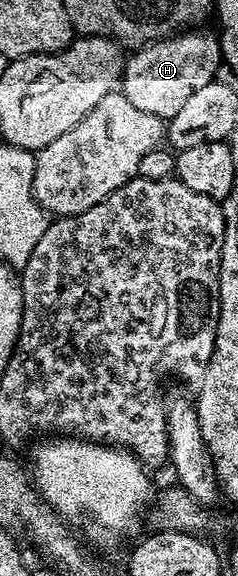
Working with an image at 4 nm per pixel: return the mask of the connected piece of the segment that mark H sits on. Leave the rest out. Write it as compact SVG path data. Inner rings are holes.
M176 32L157 42L149 42L138 47L132 58L130 55L126 59L121 92L129 104L141 108L141 112L147 112L149 116L170 120L185 108L193 92L216 81L221 65L219 39L214 33L195 33L199 32Z

